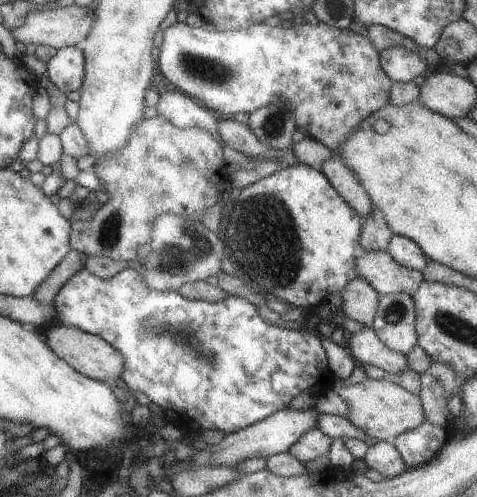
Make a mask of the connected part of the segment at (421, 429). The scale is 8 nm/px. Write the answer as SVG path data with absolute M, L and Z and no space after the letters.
M428 421L399 434L393 442L408 467L427 463L445 444L446 432Z

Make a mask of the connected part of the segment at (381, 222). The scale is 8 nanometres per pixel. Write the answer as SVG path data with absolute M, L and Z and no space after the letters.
M373 206L370 216L366 217L361 230L359 245L364 251L384 251L392 238L384 215L378 208Z

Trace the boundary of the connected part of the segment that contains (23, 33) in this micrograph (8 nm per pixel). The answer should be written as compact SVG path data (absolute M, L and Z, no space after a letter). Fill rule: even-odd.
M73 3L67 7L29 12L26 20L11 32L15 40L26 45L43 44L61 49L85 39L94 21L94 11Z

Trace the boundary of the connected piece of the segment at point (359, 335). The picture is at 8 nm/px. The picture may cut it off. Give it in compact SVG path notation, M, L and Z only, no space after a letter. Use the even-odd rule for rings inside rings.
M364 324L358 332L351 334L347 348L357 362L378 366L385 372L402 372L407 366L406 355L390 350L382 344L376 331L369 324Z

